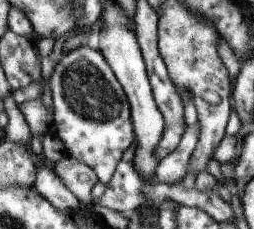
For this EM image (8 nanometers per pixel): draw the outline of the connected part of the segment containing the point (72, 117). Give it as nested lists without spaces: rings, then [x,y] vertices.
[[[86,45],[64,54],[51,77],[55,114],[52,133],[62,141],[65,155],[95,169],[99,181],[107,186],[134,137],[131,102],[125,87],[103,52]]]

